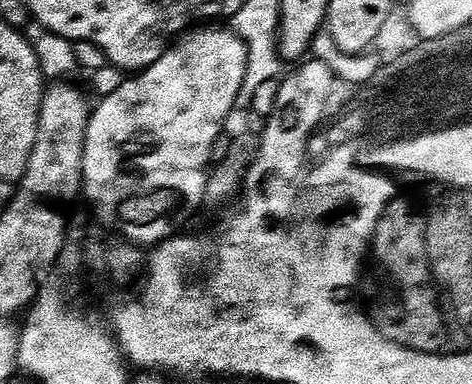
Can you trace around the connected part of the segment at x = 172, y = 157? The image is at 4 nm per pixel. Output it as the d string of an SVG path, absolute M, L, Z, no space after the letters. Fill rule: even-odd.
M201 24L196 28L186 29L172 45L161 53L159 60L155 60L144 70L126 77L125 82L119 84L119 88L115 88L115 92L111 92L111 96L100 99L92 107L89 123L85 129L85 147L81 161L83 198L86 198L93 205L91 214L94 219L97 217L107 229L114 230L117 236L120 236L124 241L134 243L138 247L152 248L165 238L172 238L184 227L181 225L196 212L197 205L200 207L204 203L204 186L207 167L210 165L211 144L215 144L215 140L223 133L224 126L221 125L224 124L225 117L234 113L235 92L239 92L239 88L243 84L243 72L247 64L247 52L243 40L239 40L239 36L234 34L232 29L225 27L224 30L221 26L224 25Z

